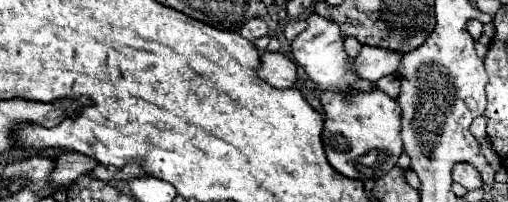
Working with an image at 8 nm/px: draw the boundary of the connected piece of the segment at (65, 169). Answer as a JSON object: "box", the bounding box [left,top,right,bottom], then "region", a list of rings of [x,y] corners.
{"box":[51,151,97,185],"region":[[[69,151],[57,157],[57,167],[51,173],[51,181],[53,185],[69,185],[73,183],[77,177],[85,175],[89,169],[93,169],[97,165],[95,159],[81,155],[77,151]]]}

